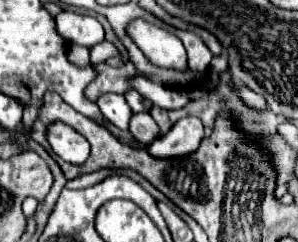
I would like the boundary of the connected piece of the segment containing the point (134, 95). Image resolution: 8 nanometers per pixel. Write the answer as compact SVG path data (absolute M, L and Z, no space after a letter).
M128 91L126 93L126 101L128 101L128 105L130 105L130 109L134 113L142 113L144 111L144 99L142 99L142 95L138 91Z

